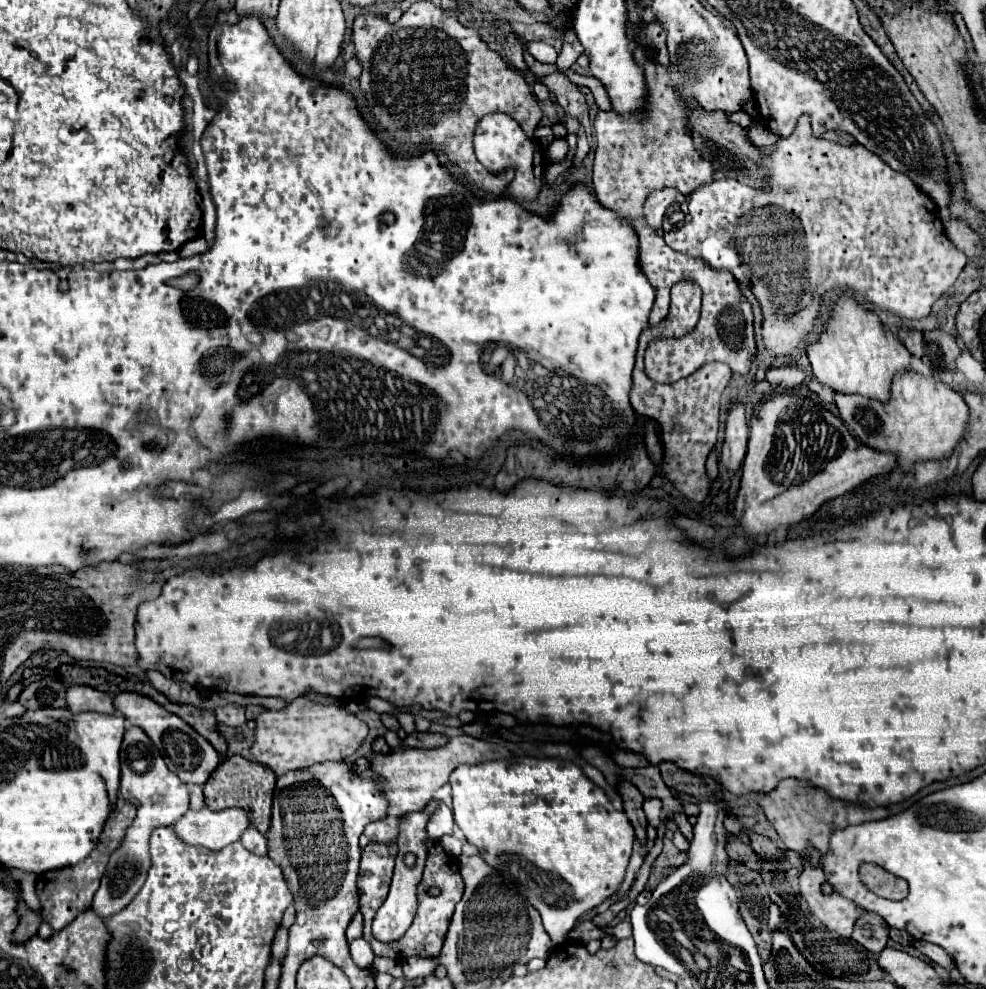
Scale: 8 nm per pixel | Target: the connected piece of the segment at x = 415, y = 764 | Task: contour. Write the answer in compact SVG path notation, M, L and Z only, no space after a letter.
M456 736L448 740L446 746L434 748L434 750L420 750L420 748L404 748L402 752L390 752L390 754L376 754L370 756L370 768L374 772L374 778L380 782L380 790L388 800L388 812L386 818L378 822L370 822L364 830L364 834L370 840L376 842L392 842L400 832L400 818L408 812L420 812L432 802L436 790L448 782L448 776L458 764L480 764L496 758L506 758L508 752L504 748L496 750L494 756L494 744L484 742L472 736Z

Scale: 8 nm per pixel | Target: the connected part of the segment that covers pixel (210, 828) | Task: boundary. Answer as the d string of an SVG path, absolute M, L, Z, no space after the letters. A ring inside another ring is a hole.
M210 808L188 810L176 824L176 834L194 846L206 846L210 850L220 850L240 838L240 834L250 826L248 814L240 808L226 808L222 812L212 812Z

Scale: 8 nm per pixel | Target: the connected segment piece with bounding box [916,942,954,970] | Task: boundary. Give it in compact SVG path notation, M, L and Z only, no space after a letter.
M916 942L916 948L918 948L924 956L928 956L932 962L940 964L942 968L946 968L946 970L952 970L952 968L954 968L954 962L952 962L950 954L948 954L944 948L940 948L940 946L936 946L936 944L928 944L928 942Z

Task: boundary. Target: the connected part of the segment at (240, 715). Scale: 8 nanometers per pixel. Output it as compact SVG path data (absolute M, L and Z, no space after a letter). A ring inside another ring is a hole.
M228 704L228 706L222 706L222 708L216 708L216 718L218 718L220 724L226 724L226 726L242 726L242 724L246 722L244 708L234 706L234 704Z

